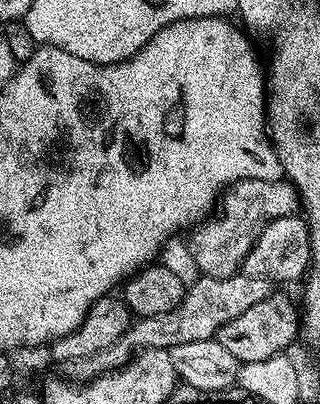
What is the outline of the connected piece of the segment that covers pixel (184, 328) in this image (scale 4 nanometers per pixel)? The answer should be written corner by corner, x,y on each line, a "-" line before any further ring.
243,271
233,277
205,277
195,278
197,281
187,286
184,298
174,307
174,311
166,311
162,315
150,315
133,320
119,339
108,349
98,351
89,357
77,361
65,361
62,373
65,378
77,383
91,381
94,377
101,377
103,373
111,373
113,369
120,369
127,365
141,349
170,350
178,344
191,343
195,340
210,340
215,338
216,332
230,319
238,319
242,311
254,307
262,299
270,295
270,282
261,277
247,277

